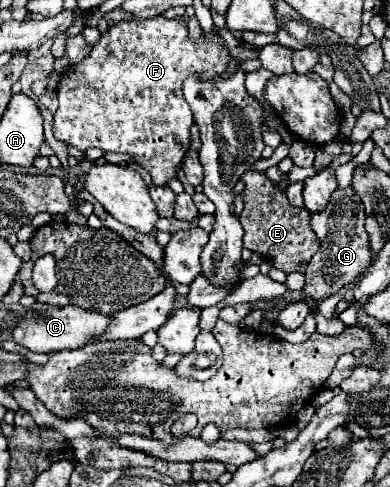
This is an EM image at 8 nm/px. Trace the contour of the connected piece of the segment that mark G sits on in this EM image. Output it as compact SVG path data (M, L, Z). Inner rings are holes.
M352 187L336 189L326 209L322 213L312 215L310 227L320 239L320 249L310 259L310 265L306 267L306 273L304 273L306 283L302 293L308 299L320 301L330 295L336 295L344 285L352 283L372 263L372 251L370 251L368 233L364 229L364 219L366 215L362 209L362 201Z

